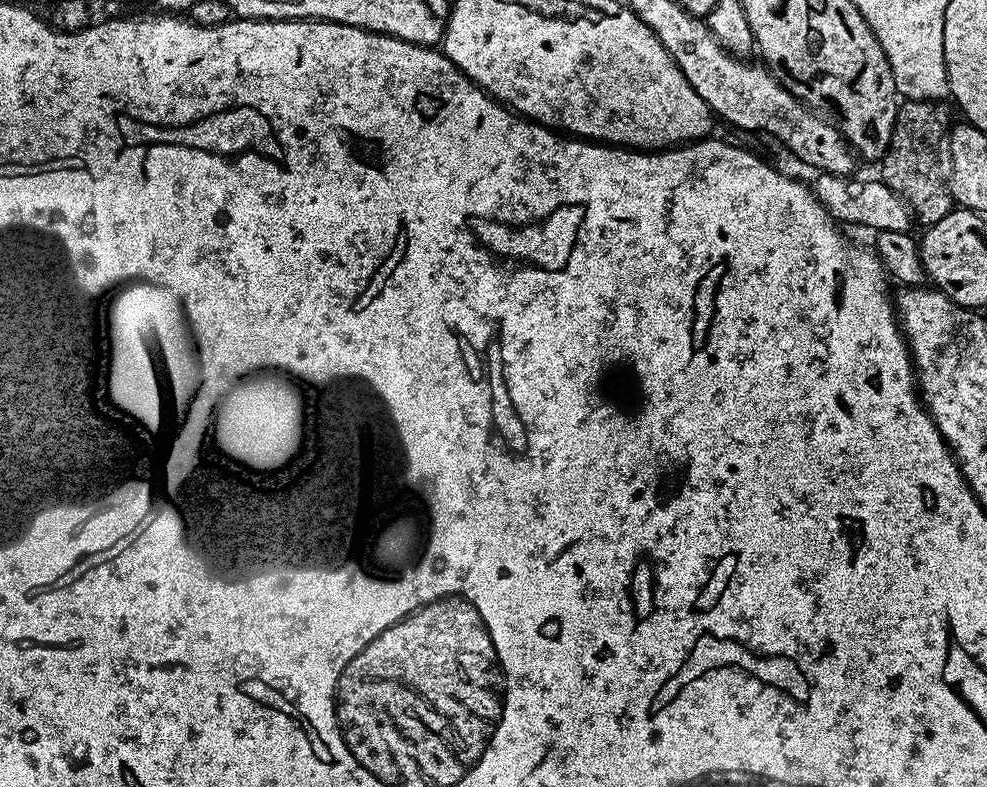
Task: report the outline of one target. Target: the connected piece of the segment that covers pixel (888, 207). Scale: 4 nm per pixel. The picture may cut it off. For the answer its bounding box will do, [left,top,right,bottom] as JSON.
[815,172,914,233]

